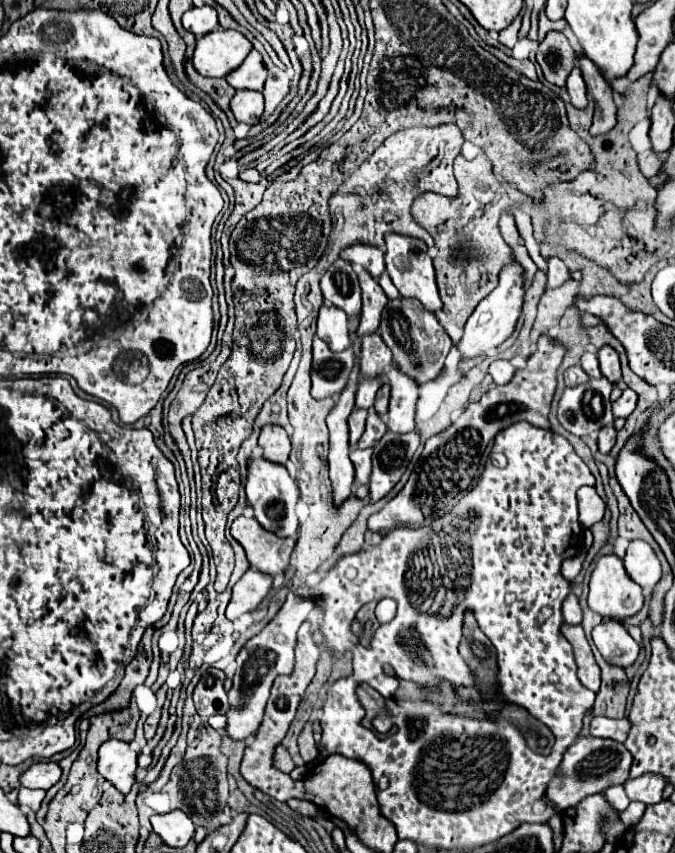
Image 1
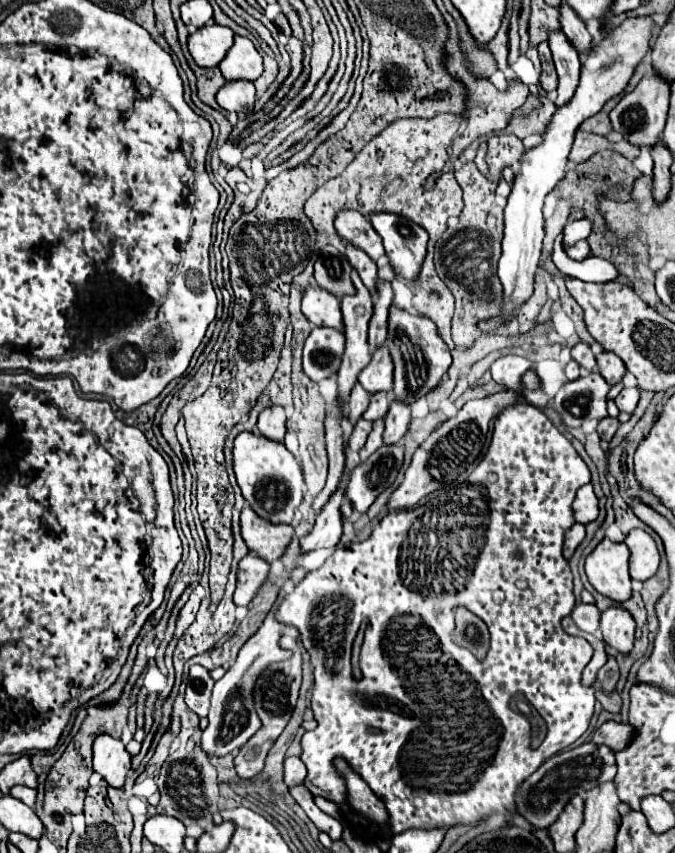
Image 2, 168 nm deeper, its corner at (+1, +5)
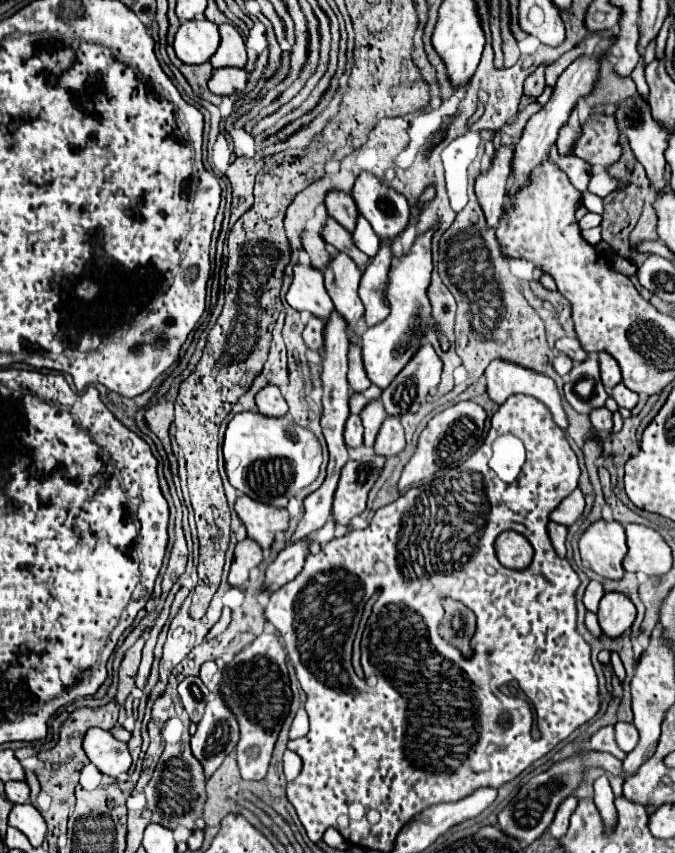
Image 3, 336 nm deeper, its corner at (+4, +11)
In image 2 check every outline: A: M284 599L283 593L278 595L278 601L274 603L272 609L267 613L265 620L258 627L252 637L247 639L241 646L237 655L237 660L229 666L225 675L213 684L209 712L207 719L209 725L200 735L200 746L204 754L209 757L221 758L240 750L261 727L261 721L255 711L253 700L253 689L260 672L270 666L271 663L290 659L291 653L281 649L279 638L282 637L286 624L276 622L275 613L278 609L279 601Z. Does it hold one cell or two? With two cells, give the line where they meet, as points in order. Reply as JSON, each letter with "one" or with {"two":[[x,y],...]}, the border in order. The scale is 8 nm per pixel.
{"A":"one"}

